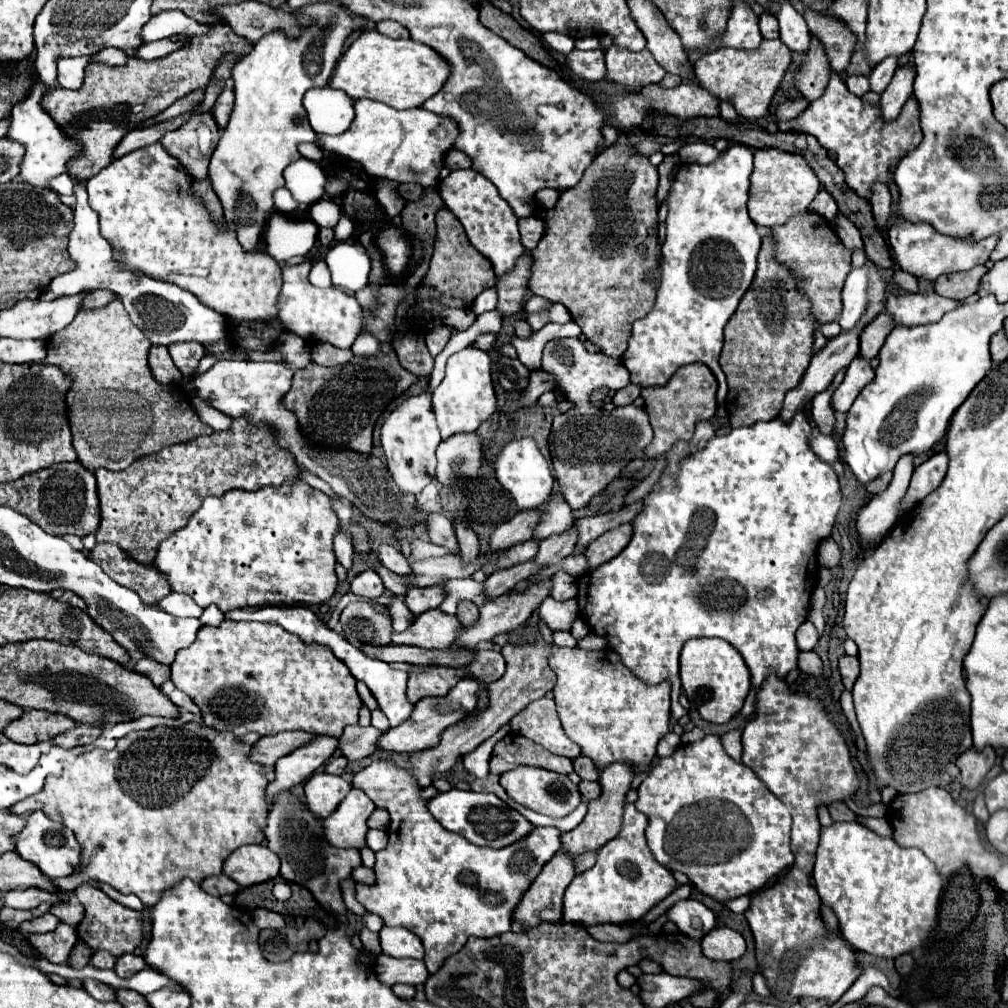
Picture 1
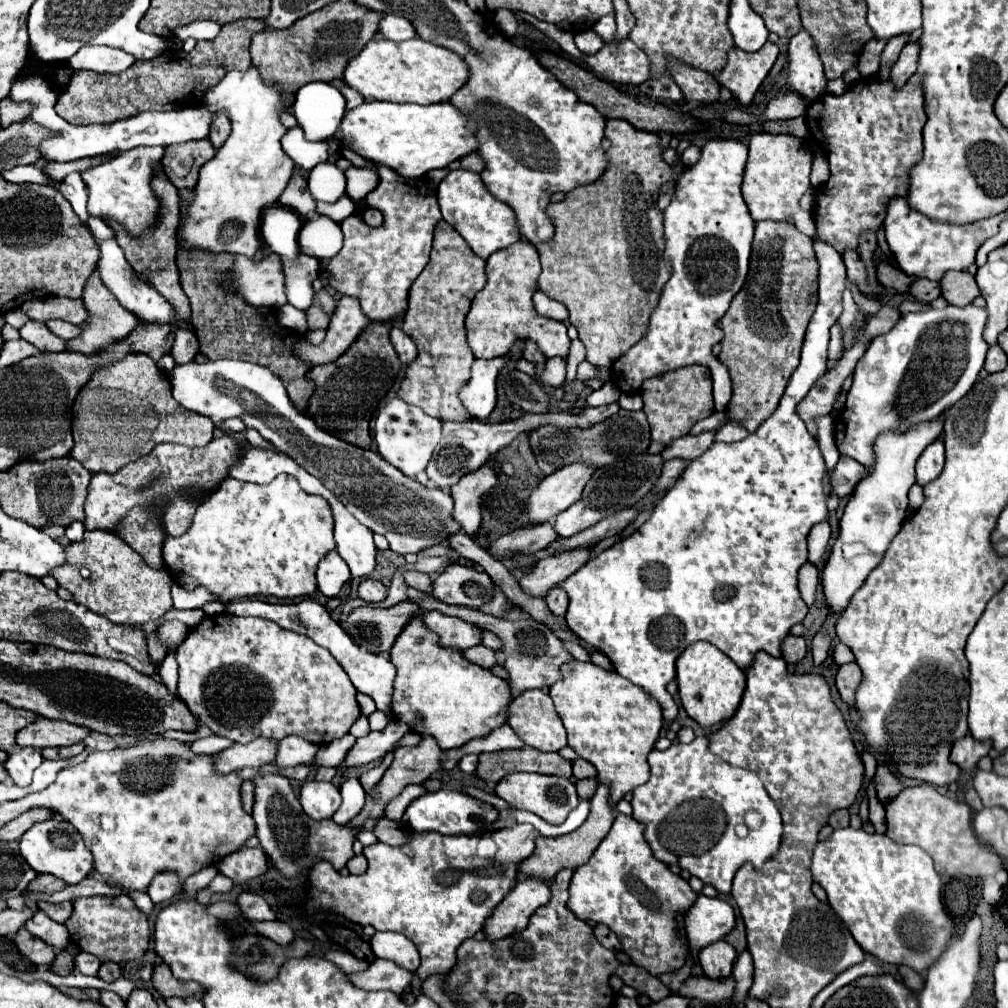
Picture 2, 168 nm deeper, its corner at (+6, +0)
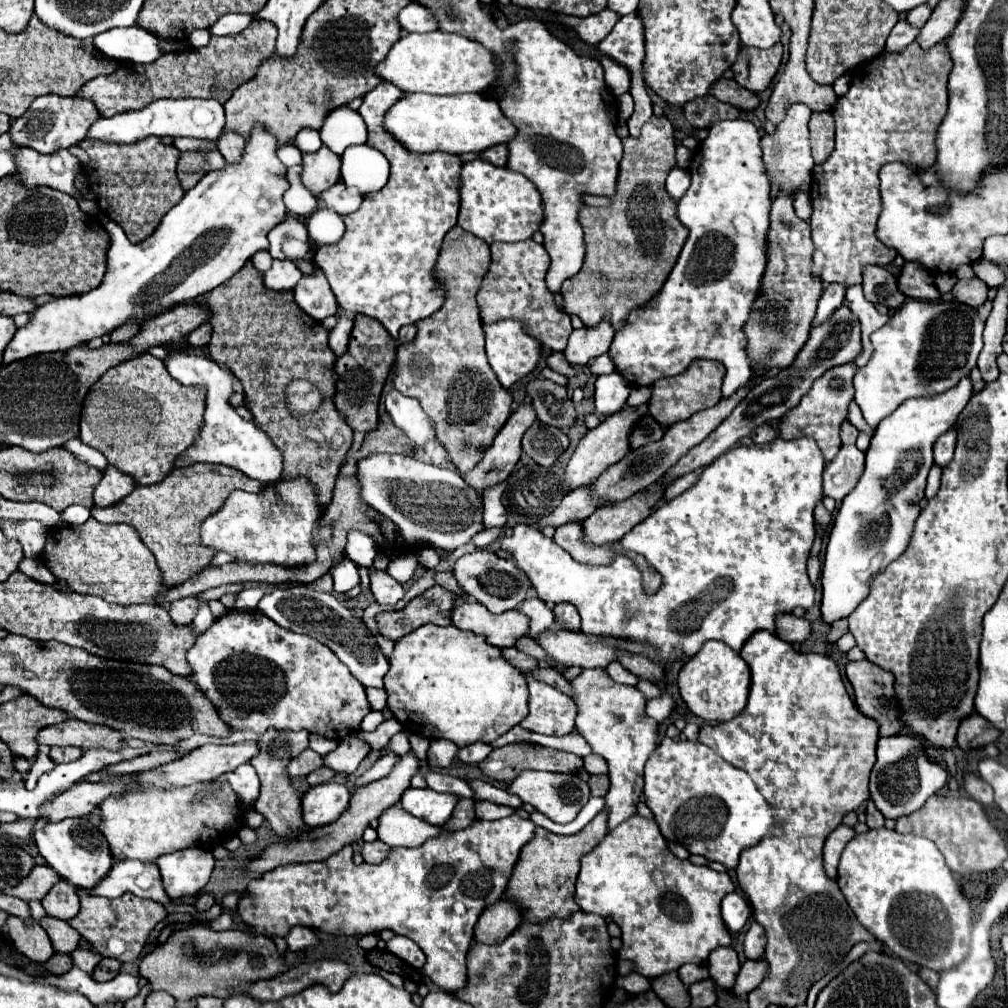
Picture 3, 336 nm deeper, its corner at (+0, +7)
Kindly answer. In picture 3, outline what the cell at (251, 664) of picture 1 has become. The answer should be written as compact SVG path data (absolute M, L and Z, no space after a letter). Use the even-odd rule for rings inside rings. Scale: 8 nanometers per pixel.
M228 611L224 617L216 619L210 629L206 633L202 633L194 647L188 651L188 663L192 667L192 681L196 683L196 687L212 701L212 705L216 707L220 719L232 727L232 729L238 729L238 731L250 731L254 735L262 735L266 729L274 727L278 731L302 731L306 729L308 733L314 733L314 735L320 735L320 737L328 737L328 739L336 739L336 741L342 741L346 735L354 733L360 729L360 721L364 719L364 715L370 711L370 703L366 699L366 693L364 693L364 687L362 683L358 683L354 679L354 675L350 675L350 669L324 645L324 643L318 643L316 639L308 637L308 635L300 635L300 633L294 633L290 629L284 629L280 627L278 623L274 623L272 619L268 619L266 615L262 615L260 611Z

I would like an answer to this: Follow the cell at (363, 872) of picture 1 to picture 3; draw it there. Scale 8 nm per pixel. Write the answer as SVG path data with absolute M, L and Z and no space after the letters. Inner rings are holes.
M376 839L372 843L364 843L360 853L362 853L362 857L364 857L366 863L380 863L382 859L386 859L388 851L390 851L390 847L386 843L382 843L380 839Z

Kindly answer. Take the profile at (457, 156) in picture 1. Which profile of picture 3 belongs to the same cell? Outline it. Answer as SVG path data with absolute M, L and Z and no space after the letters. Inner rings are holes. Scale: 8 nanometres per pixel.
M494 145L494 147L488 147L486 151L482 151L480 157L484 161L488 161L488 163L504 167L506 165L506 157L508 157L508 149L506 149L506 145Z

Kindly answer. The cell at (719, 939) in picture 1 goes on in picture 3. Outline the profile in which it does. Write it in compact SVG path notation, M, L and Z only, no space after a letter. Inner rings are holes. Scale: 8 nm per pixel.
M718 947L708 957L708 971L712 979L724 989L730 989L734 985L734 975L738 973L738 969L740 961L732 947Z

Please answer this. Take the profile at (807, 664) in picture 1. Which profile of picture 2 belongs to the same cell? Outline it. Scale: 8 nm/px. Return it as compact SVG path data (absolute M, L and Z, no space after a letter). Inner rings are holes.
M788 636L784 642L782 642L782 658L788 662L788 664L796 664L800 662L804 656L806 656L806 642L802 636Z

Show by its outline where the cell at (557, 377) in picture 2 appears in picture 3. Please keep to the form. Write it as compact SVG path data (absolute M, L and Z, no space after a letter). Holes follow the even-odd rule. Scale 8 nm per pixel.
M602 321L596 329L578 329L572 331L568 345L564 349L564 357L570 365L586 365L598 355L610 349L614 331L608 321Z

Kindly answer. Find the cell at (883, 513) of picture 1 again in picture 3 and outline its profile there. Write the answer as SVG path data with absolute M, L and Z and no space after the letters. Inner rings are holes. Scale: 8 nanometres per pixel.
M962 379L962 383L954 387L954 391L946 391L946 395L938 395L938 399L908 399L902 407L898 407L898 411L884 417L882 423L878 425L870 441L870 447L866 451L866 469L858 485L848 493L848 497L844 497L840 511L834 519L828 547L826 547L826 559L822 569L822 589L824 589L822 617L828 625L834 623L836 619L848 617L858 607L858 603L866 599L874 575L884 571L888 563L892 563L904 553L906 545L910 543L914 519L920 513L918 501L924 497L928 471L934 465L932 445L942 433L946 433L954 425L956 417L960 415L962 407L968 403L970 395L972 395L972 381Z

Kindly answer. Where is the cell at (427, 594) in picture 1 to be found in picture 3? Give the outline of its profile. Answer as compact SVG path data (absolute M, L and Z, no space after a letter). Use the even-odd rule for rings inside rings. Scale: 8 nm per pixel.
M482 549L460 557L456 561L452 573L454 573L460 589L468 597L486 605L492 613L502 613L502 611L508 611L508 609L516 609L518 603L522 603L524 599L528 599L534 593L530 579L512 561L500 559L498 555L482 551Z

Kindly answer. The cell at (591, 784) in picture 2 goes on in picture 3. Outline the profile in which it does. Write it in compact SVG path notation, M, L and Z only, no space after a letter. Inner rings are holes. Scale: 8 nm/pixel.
M592 775L592 777L588 779L588 785L590 785L592 795L596 795L596 797L604 797L604 795L608 793L608 785L610 785L610 781L608 781L608 775Z

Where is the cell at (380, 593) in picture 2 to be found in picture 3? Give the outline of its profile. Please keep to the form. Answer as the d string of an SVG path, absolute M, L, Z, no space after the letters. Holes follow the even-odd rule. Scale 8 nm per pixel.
M388 571L370 573L370 589L374 599L386 605L394 605L404 597L404 587L394 577L390 577Z

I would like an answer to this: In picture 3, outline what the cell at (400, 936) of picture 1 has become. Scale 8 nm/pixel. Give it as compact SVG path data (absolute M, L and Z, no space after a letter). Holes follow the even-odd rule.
M394 935L390 941L386 941L386 949L416 969L420 969L426 963L426 955L422 953L422 949L404 935Z

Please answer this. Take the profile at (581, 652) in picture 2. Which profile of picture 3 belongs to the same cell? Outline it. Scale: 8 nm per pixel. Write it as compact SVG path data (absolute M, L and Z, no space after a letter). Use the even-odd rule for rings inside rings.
M618 661L608 663L608 675L610 675L614 681L618 681L618 683L626 683L626 685L636 685L636 681L638 681L638 677L632 675L630 671L626 671Z

